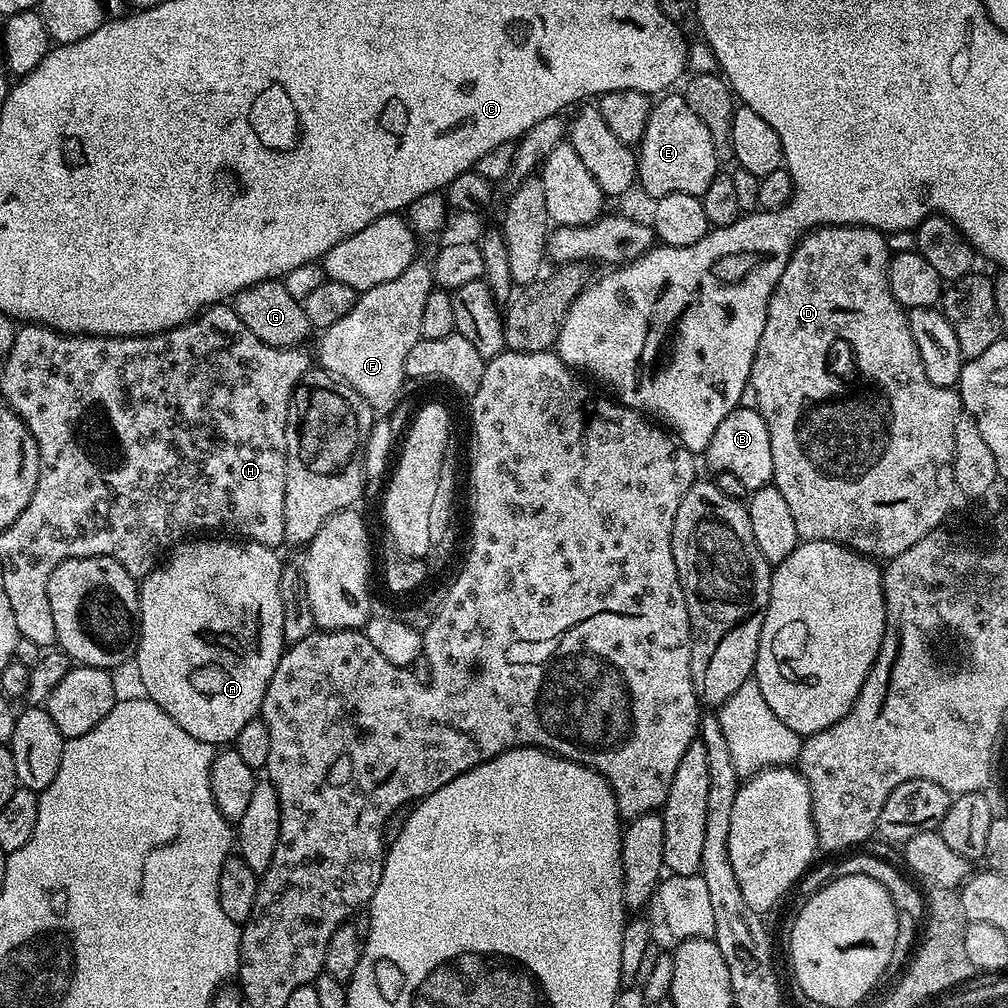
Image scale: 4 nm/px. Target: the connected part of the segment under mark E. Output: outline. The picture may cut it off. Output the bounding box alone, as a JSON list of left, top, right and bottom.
[636,94,718,201]

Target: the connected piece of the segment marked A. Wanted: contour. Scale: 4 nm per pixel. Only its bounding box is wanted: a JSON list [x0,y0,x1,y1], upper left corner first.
[134,538,286,746]

